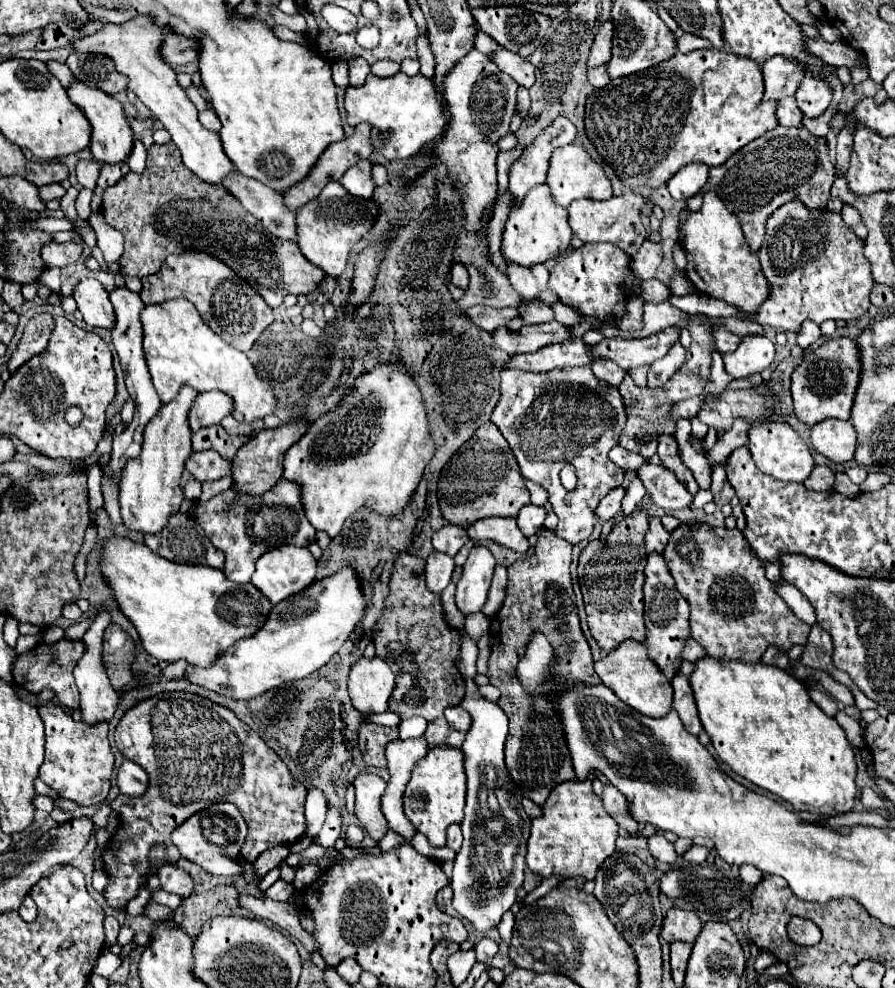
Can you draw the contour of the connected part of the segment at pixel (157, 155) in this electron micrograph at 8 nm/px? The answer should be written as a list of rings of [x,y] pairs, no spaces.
[[[151,145],[147,149],[147,167],[143,173],[129,171],[123,179],[119,179],[113,187],[107,187],[103,193],[101,203],[101,215],[107,225],[121,231],[125,237],[125,251],[119,259],[119,273],[123,277],[145,277],[151,273],[157,273],[161,263],[167,255],[175,251],[175,245],[181,243],[185,247],[181,249],[199,249],[207,251],[209,255],[215,255],[221,259],[231,271],[235,271],[241,279],[245,279],[263,299],[269,307],[279,307],[285,299],[285,295],[307,295],[317,289],[319,281],[325,277],[325,273],[311,265],[299,251],[297,243],[283,241],[277,237],[267,235],[267,231],[261,227],[261,223],[243,209],[243,205],[227,191],[207,185],[201,181],[195,173],[191,173],[183,161],[181,153],[175,145]]]

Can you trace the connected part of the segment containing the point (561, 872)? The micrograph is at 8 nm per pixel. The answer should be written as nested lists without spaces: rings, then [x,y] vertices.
[[[589,779],[587,781],[565,781],[551,791],[549,799],[543,805],[543,815],[531,821],[531,837],[527,841],[527,867],[543,879],[555,875],[555,877],[565,877],[565,879],[583,877],[585,881],[591,881],[595,879],[595,871],[603,863],[603,859],[613,853],[617,831],[619,827],[615,819],[605,811],[601,799],[593,793]]]

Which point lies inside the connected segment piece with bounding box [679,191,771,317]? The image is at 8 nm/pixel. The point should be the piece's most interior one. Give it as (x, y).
(719, 263)

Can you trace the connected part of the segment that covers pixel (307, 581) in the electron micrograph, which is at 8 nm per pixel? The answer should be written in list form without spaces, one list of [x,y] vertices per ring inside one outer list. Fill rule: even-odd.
[[[297,545],[275,547],[257,559],[257,569],[251,577],[251,583],[259,591],[269,595],[273,605],[277,605],[279,601],[287,599],[289,595],[295,595],[301,589],[305,589],[307,585],[311,585],[315,581],[315,567],[317,567],[317,561],[313,559],[313,555],[309,553],[307,547],[297,547]]]

